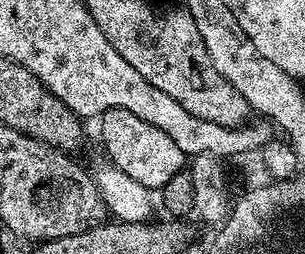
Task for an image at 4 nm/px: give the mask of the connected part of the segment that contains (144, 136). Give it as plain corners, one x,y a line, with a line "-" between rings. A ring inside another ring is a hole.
113,108
100,114
97,119
99,138
103,141
103,150
107,153
106,161
116,166
125,176
133,176
137,184
152,192
162,191
173,176
185,169
185,155
177,144
161,128
153,128
153,124
145,124
141,116
133,116
133,112
125,112
125,108

